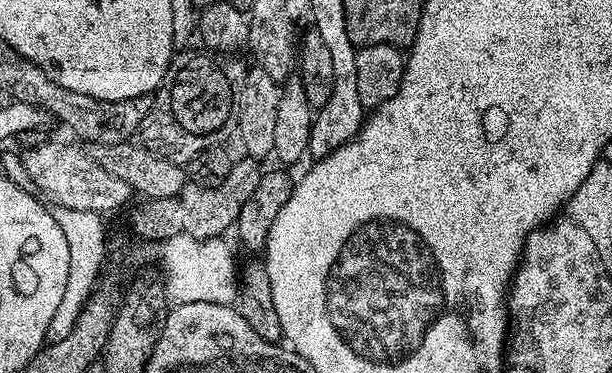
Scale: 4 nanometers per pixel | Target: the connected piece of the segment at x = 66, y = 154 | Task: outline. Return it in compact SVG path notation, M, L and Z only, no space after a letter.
M53 140L31 145L31 150L21 155L21 160L33 189L43 190L52 201L58 202L54 204L61 208L87 210L103 216L109 215L109 210L120 209L129 198L132 198L129 184L104 172L104 168L96 165L90 159L89 153L81 145L78 146L69 146L66 142Z

